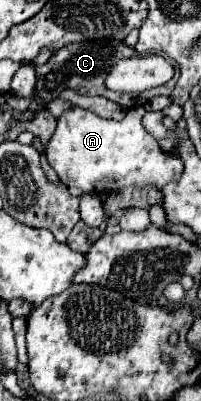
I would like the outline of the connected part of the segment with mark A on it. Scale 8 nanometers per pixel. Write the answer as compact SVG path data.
M143 106L128 110L123 121L103 119L83 107L69 107L57 119L57 129L47 143L47 161L67 187L79 187L85 193L115 193L125 187L157 187L179 179L183 163L177 155L167 155L142 125Z

